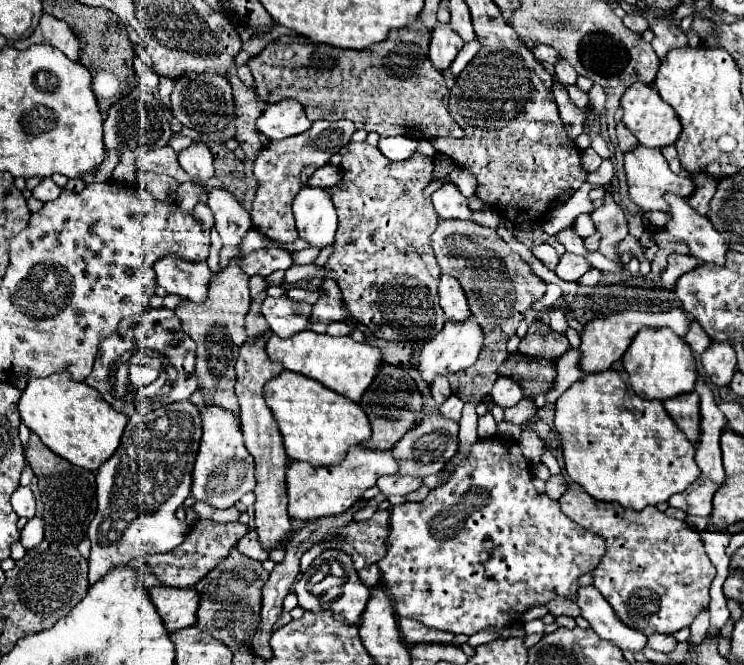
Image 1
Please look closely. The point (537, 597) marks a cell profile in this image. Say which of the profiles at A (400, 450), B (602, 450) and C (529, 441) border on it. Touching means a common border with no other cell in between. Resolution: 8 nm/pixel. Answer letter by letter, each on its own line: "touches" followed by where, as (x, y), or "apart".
A: touches (449, 460)
B: apart
C: touches (524, 455)

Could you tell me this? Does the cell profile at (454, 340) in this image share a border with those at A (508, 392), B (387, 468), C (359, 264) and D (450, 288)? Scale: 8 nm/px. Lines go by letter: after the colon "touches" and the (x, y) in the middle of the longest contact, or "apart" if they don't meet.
A: apart
B: apart
C: touches (436, 334)
D: touches (459, 321)

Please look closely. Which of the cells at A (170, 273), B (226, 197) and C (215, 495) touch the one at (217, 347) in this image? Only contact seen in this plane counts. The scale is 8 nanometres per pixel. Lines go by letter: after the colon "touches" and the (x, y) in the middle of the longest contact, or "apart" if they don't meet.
A: touches (206, 296)
B: touches (229, 264)
C: touches (223, 408)

